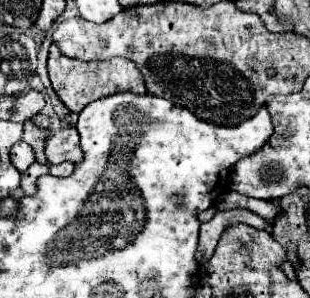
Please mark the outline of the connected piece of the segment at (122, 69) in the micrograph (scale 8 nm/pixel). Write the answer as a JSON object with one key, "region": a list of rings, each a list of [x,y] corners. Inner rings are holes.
{"region":[[[51,44],[51,52],[49,52],[49,78],[51,78],[55,94],[73,114],[79,114],[87,104],[99,98],[117,94],[117,92],[145,94],[145,80],[131,60],[113,58],[113,60],[103,60],[103,62],[83,62],[83,60],[65,56],[57,44]]]}

